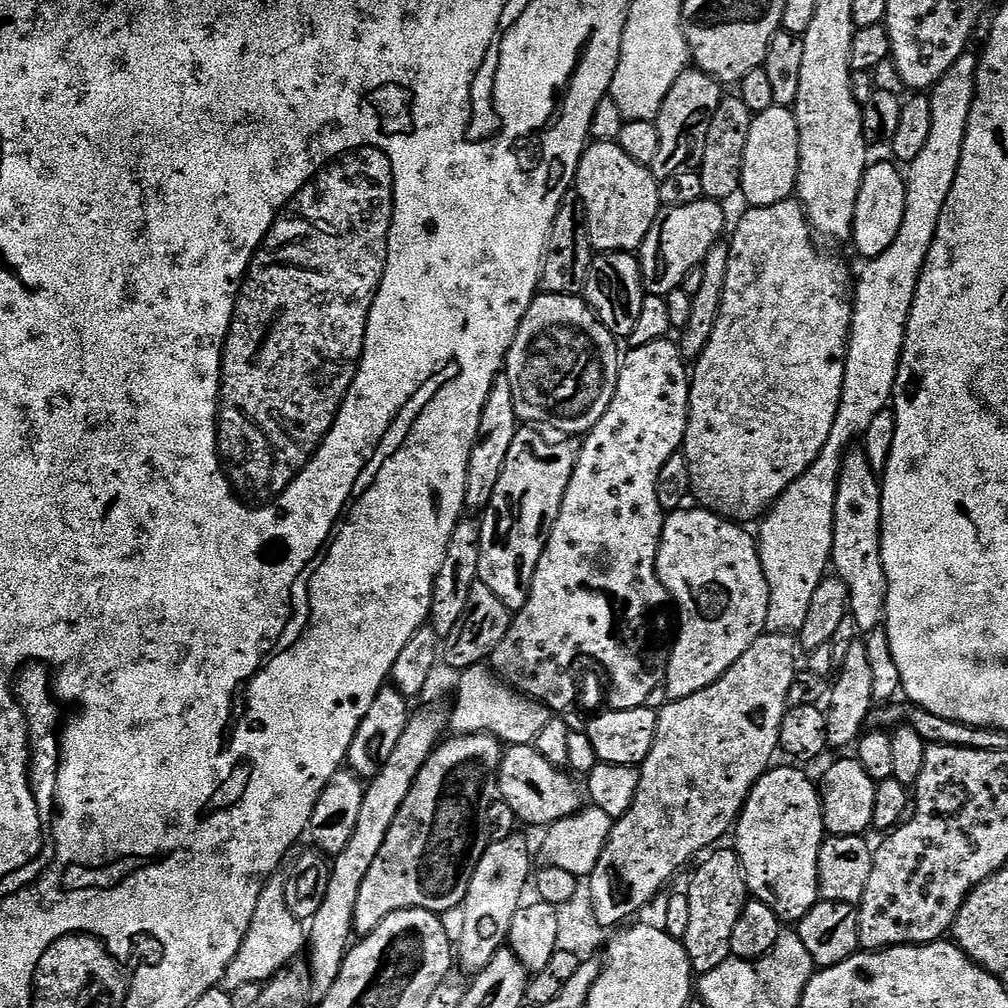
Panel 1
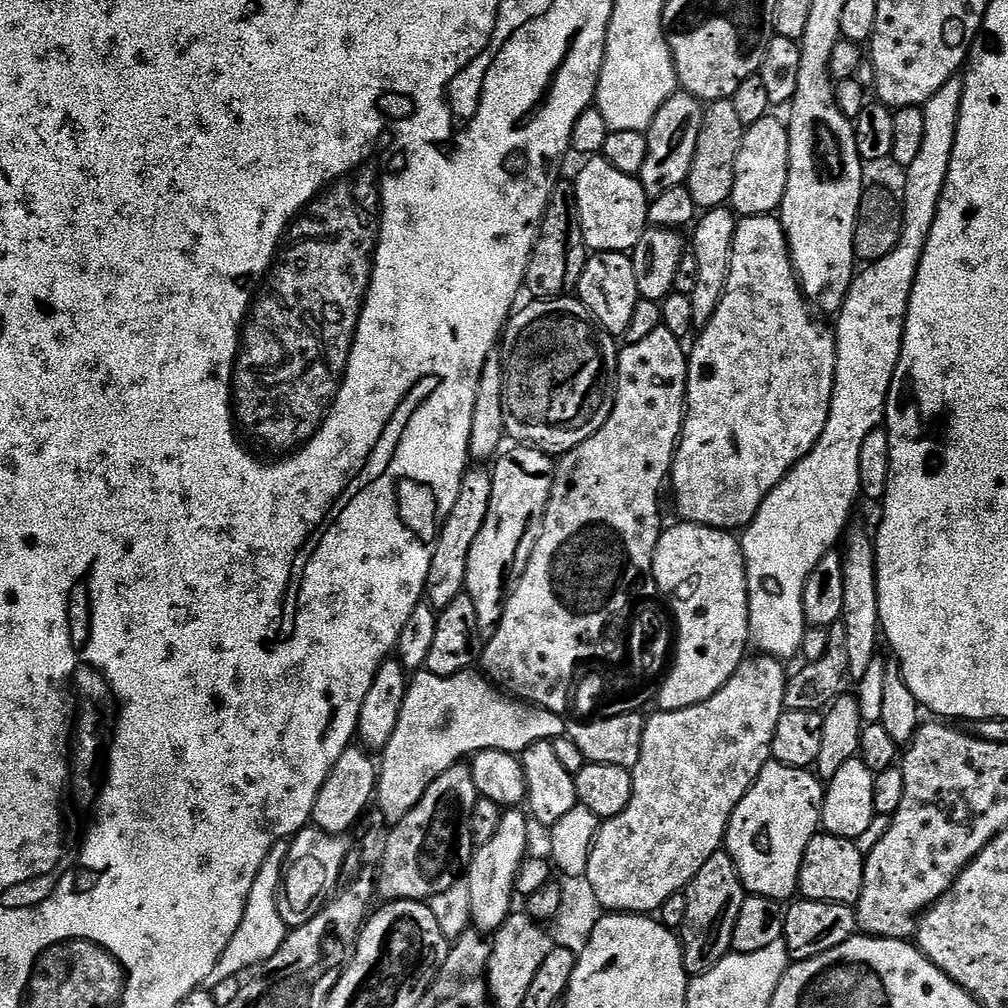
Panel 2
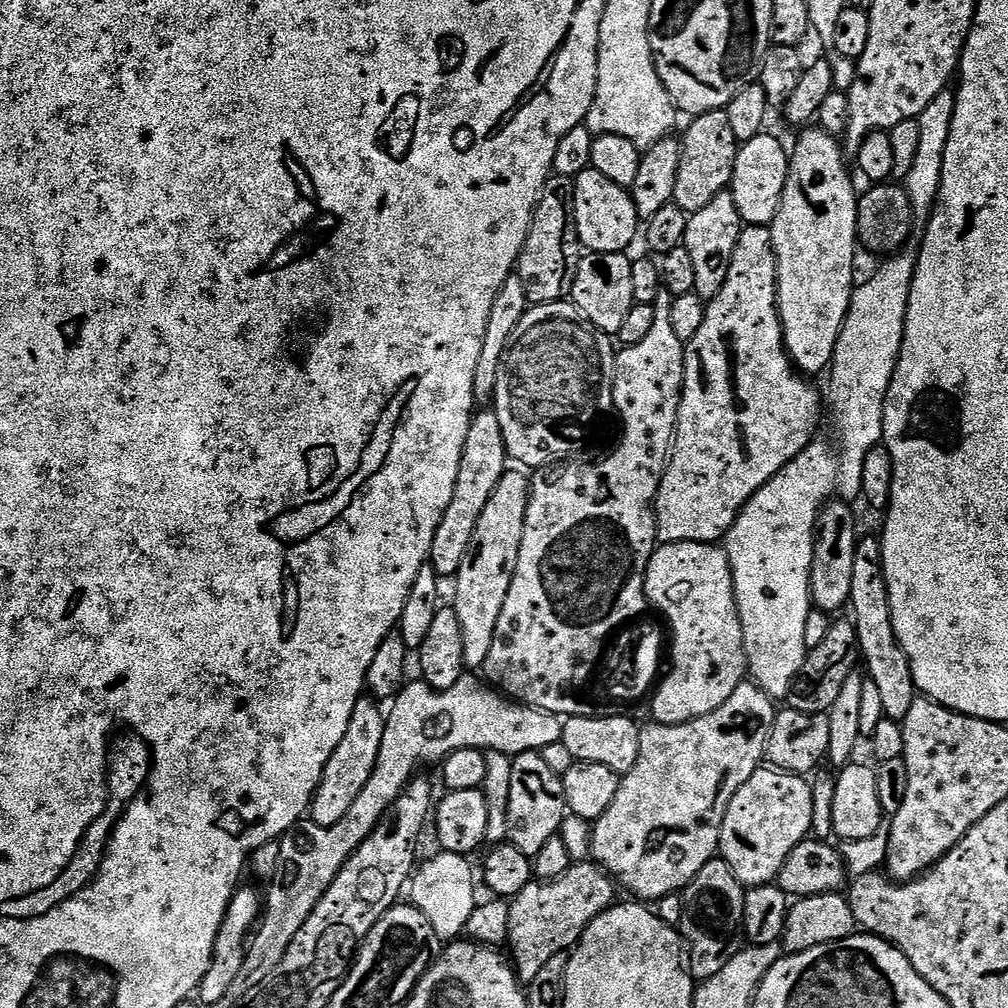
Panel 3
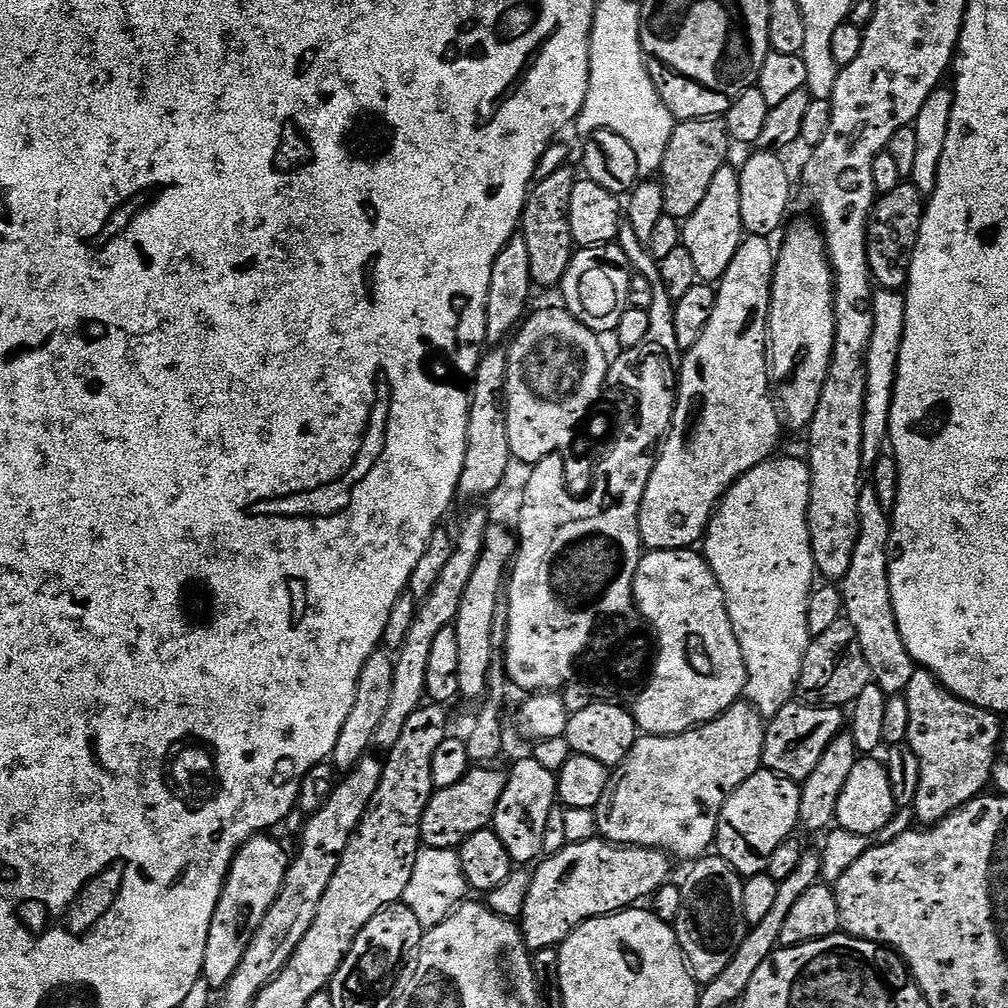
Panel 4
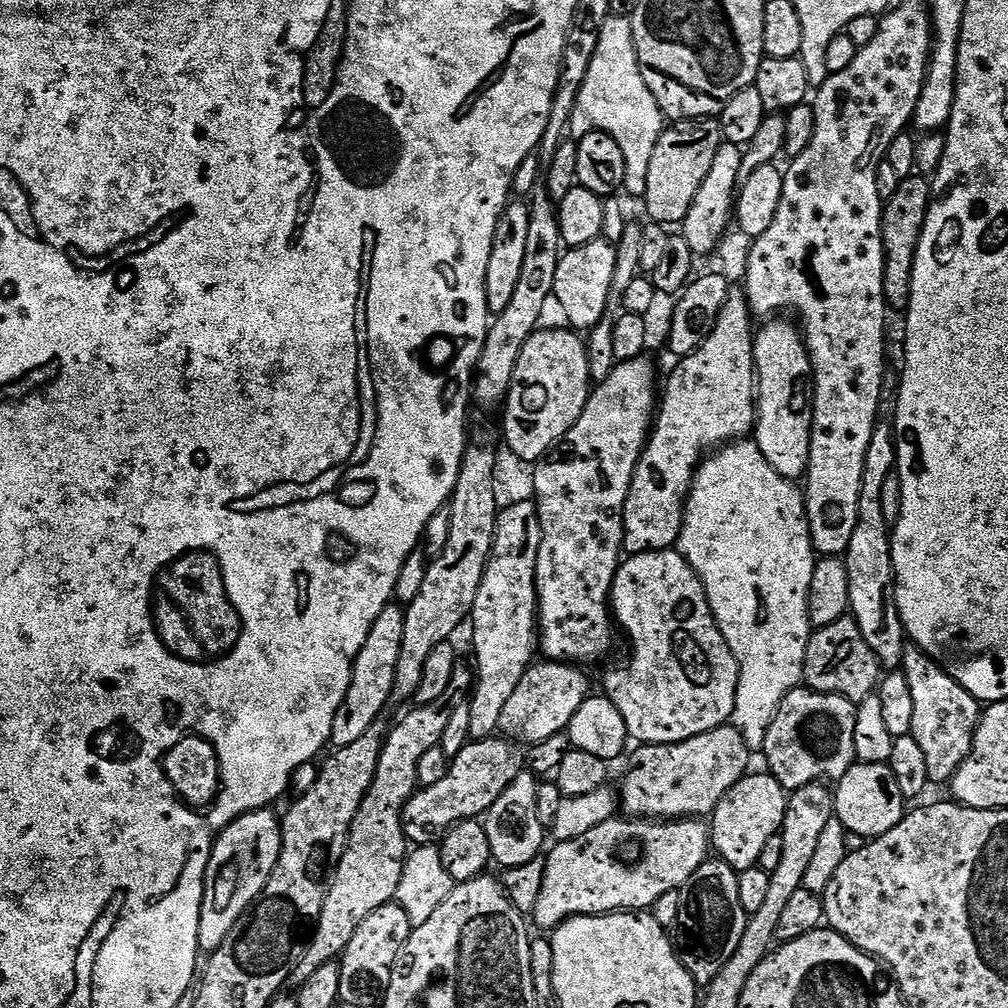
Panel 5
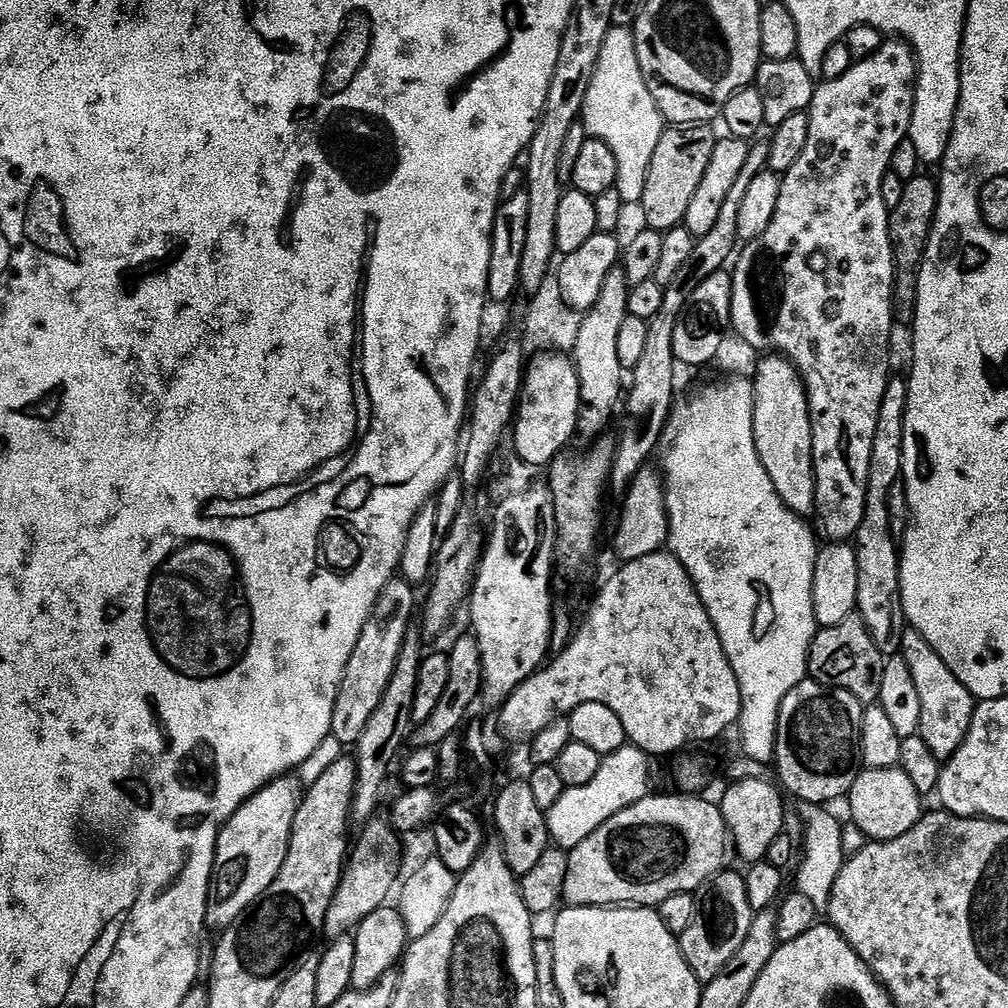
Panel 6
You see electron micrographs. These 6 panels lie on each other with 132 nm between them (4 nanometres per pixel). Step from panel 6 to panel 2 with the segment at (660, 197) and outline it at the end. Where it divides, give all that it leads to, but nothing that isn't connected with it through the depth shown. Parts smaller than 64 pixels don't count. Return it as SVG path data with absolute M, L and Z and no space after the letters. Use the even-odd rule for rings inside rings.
M714 100L705 107L702 118L702 134L698 134L698 150L694 150L694 162L686 187L694 198L697 209L725 207L734 190L734 166L738 162L738 150L742 150L742 138L746 125L734 111L731 100Z

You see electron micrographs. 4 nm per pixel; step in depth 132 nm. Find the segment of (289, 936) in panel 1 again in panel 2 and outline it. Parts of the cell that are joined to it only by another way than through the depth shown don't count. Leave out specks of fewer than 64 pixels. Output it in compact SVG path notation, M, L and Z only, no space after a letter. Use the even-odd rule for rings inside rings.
M281 842L275 844L266 858L262 862L262 870L258 870L258 878L254 878L254 886L250 889L250 898L246 902L246 910L242 914L242 922L238 926L234 938L230 938L230 943L226 950L222 950L222 958L214 966L214 970L208 975L208 984L215 986L243 977L243 972L248 972L251 968L267 965L274 954L282 946L282 942L288 936L290 929L282 922L282 914L278 914L278 894L280 893L280 879L284 873L284 863L288 857L288 844Z

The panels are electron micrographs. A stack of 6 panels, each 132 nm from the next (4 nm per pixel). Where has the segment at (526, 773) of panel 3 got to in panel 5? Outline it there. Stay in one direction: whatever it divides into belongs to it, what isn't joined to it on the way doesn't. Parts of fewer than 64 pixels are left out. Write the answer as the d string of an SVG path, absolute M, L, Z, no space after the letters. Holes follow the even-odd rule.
M527 770L520 772L514 780L503 791L501 798L494 802L488 813L484 816L484 829L490 839L491 854L495 863L502 865L503 869L510 869L514 866L525 865L537 859L541 853L546 830L538 822L537 814L537 790L539 779L533 772Z

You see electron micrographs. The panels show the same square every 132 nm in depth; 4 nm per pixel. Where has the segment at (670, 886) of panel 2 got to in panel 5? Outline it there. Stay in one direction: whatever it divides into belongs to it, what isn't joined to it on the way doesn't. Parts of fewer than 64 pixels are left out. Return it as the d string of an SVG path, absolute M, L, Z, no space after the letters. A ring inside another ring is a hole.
M731 726L723 728L715 728L706 734L698 734L694 738L686 738L686 742L678 742L677 744L646 744L637 747L637 752L632 756L632 769L624 776L624 789L619 789L618 800L629 817L632 818L708 818L711 817L713 810L718 806L721 798L728 793L736 783L743 778L749 771L748 756L750 749L746 746L746 742L742 738L740 731Z

